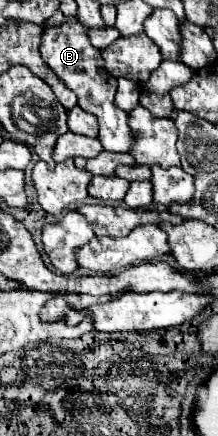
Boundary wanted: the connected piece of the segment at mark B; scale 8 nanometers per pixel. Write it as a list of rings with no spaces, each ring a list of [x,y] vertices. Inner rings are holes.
[[[70,17],[58,27],[46,27],[42,31],[42,41],[40,41],[40,55],[46,61],[46,65],[66,83],[70,91],[76,93],[78,105],[96,115],[98,125],[100,125],[100,135],[98,141],[106,151],[116,151],[124,153],[130,149],[130,131],[126,123],[126,111],[118,109],[114,105],[114,95],[116,95],[116,79],[106,71],[100,51],[96,51],[88,39],[88,29],[76,19]]]

